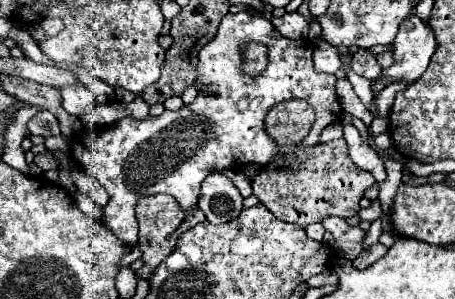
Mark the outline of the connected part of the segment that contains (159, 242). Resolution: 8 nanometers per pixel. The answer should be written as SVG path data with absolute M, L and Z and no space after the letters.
M153 194L153 196L145 196L145 198L141 198L141 202L137 202L137 220L139 220L139 242L137 242L137 246L141 248L141 252L143 252L141 258L145 262L145 266L139 270L139 276L149 280L149 274L159 266L159 262L173 252L177 238L185 230L193 228L195 224L205 222L205 214L199 208L195 208L193 212L181 210L179 204L169 194Z

